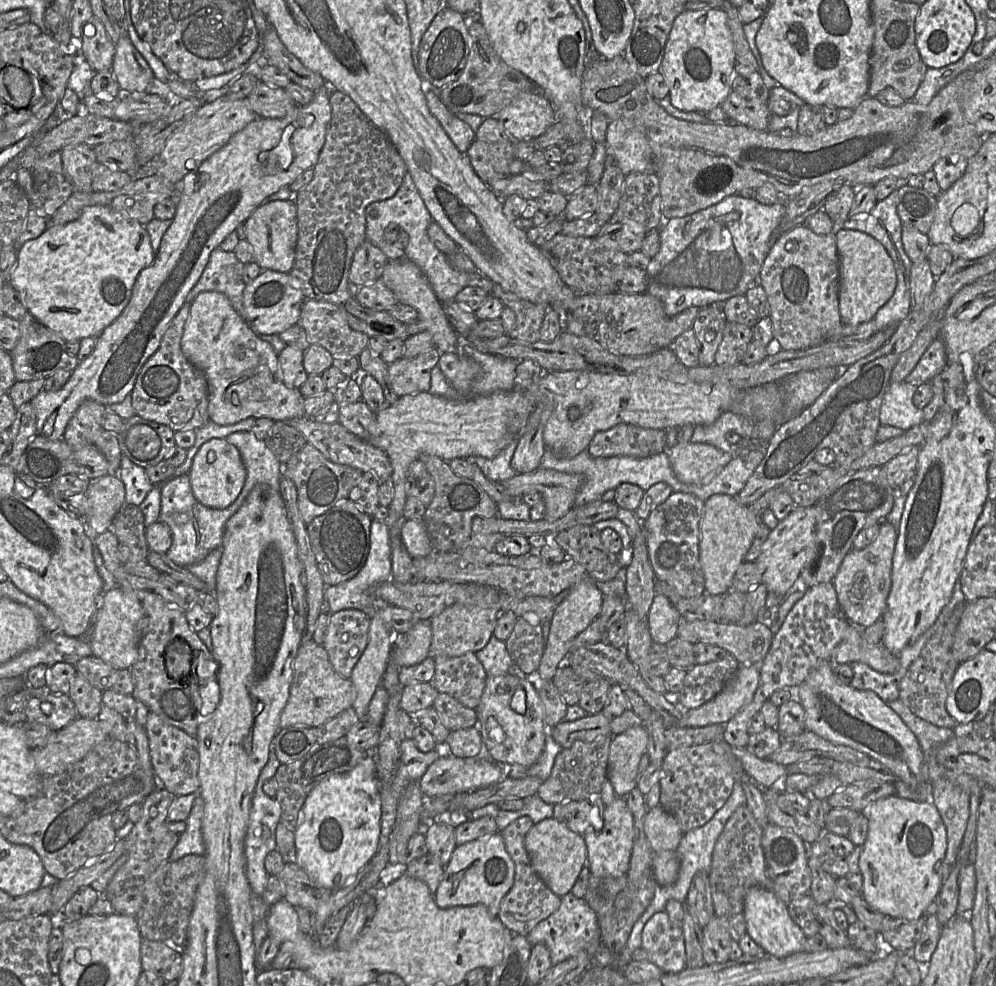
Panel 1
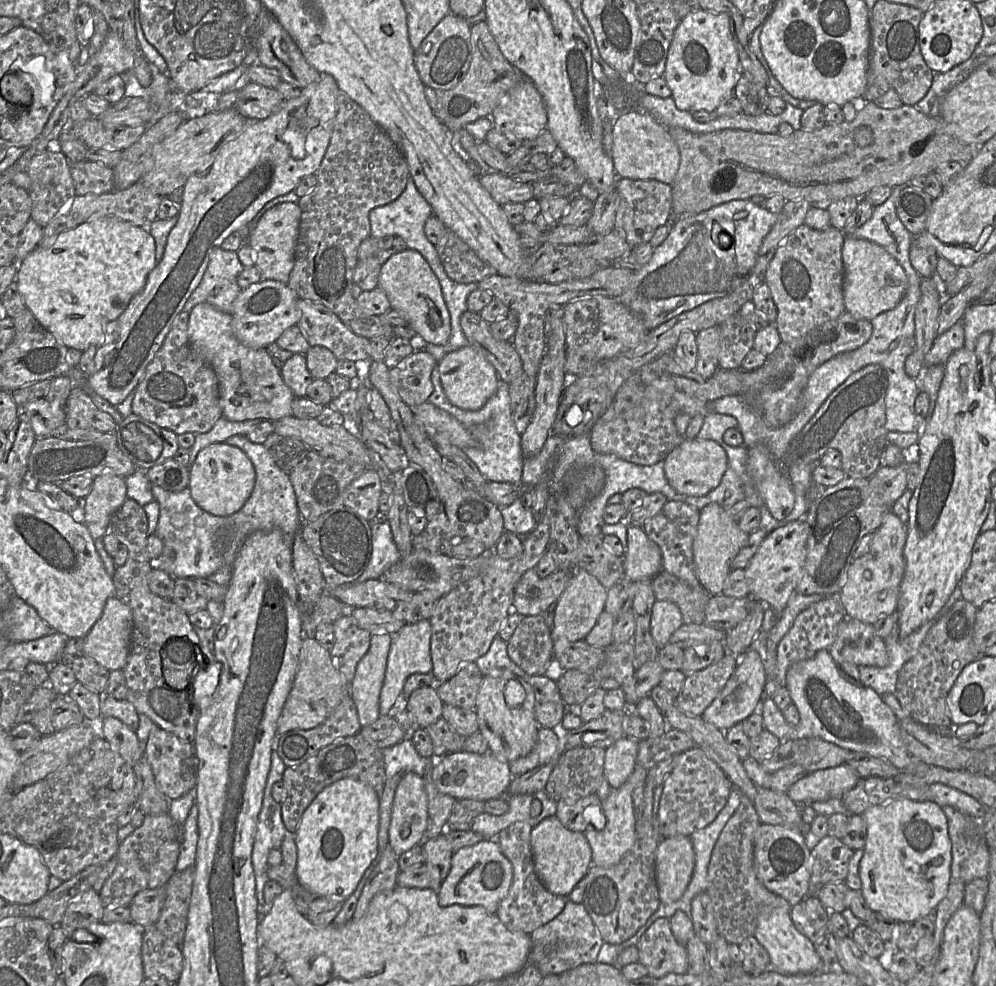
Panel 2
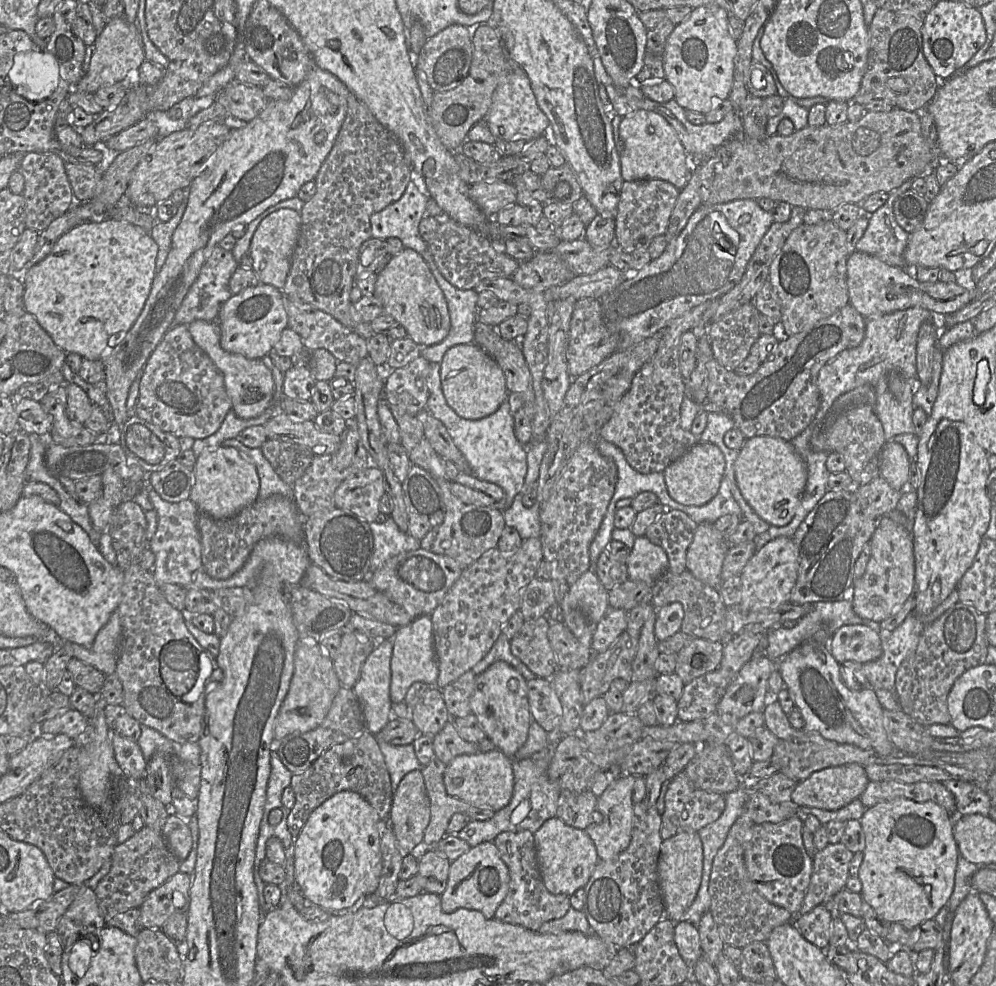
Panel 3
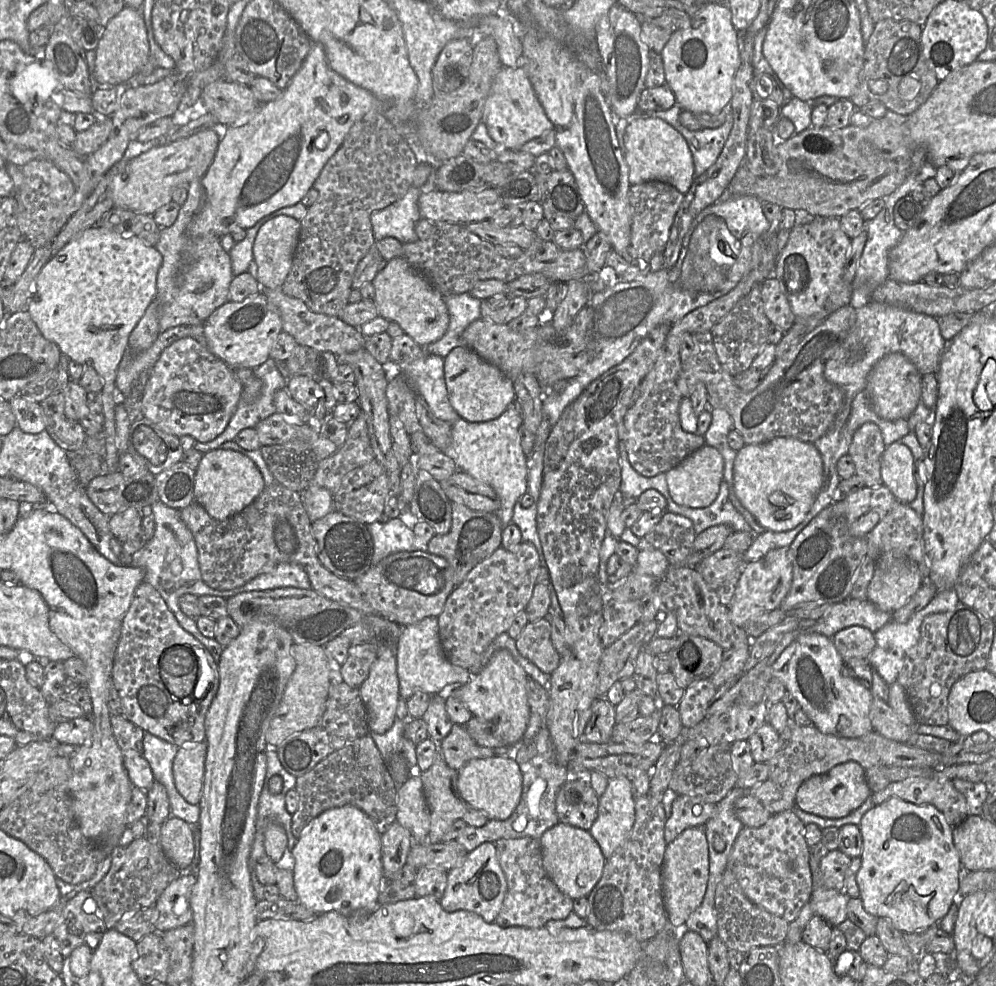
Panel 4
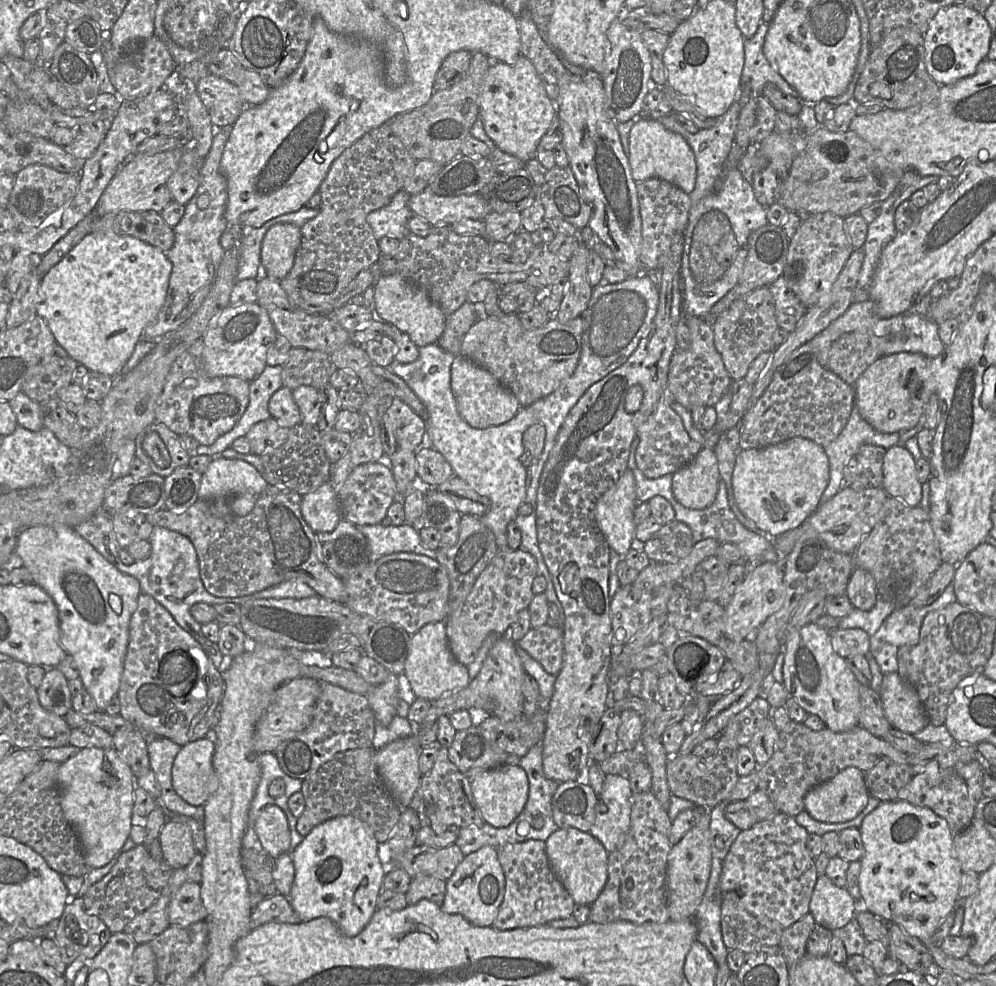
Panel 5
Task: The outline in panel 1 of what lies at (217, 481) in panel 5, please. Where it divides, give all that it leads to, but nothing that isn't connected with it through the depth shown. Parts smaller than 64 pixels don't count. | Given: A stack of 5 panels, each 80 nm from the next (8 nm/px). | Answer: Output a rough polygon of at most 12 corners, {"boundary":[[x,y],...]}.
{"boundary":[[213,438],[188,472],[204,506],[225,509],[247,471],[239,450]]}

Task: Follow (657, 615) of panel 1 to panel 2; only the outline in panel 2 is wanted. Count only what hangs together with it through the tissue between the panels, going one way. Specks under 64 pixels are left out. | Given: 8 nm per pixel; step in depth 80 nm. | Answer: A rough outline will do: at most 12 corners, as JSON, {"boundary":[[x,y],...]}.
{"boundary":[[656,600],[650,631],[659,648],[683,624],[679,607]]}

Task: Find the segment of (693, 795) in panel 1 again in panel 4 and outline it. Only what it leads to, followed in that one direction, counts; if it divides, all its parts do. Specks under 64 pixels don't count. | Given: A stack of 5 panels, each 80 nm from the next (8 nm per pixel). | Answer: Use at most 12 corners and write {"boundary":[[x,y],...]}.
{"boundary":[[678,795],[664,829],[666,843],[704,826],[717,804]]}

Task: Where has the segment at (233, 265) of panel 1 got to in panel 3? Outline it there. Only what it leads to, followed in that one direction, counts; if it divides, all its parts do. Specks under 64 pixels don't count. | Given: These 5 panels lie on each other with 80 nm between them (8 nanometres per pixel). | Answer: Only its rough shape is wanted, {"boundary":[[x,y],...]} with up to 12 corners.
{"boundary":[[217,245],[174,316],[173,325],[216,321],[238,267]]}

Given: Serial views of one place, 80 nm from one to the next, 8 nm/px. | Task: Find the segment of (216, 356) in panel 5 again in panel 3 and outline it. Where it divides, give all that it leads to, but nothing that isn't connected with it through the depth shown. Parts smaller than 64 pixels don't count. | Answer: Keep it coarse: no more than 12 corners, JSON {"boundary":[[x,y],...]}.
{"boundary":[[282,290],[232,295],[216,319],[221,347],[269,355],[288,327]]}

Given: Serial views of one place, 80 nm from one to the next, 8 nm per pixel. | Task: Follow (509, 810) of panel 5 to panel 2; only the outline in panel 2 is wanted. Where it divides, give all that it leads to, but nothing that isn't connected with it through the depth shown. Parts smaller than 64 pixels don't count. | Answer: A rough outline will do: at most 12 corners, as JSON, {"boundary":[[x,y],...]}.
{"boundary":[[449,753],[432,779],[455,799],[508,793],[508,762],[493,754]]}

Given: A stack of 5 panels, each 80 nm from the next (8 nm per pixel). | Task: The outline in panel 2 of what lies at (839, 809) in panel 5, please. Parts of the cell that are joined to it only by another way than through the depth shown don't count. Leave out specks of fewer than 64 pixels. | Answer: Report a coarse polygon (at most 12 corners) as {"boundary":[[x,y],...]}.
{"boundary":[[844,763],[817,770],[786,792],[795,803],[840,798],[861,780]]}

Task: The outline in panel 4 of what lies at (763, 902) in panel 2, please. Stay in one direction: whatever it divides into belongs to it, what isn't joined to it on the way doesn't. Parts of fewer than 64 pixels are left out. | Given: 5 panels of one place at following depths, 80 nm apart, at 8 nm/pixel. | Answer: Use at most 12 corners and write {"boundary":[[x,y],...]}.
{"boundary":[[731,869],[715,891],[718,936],[745,953],[789,923],[751,902]]}

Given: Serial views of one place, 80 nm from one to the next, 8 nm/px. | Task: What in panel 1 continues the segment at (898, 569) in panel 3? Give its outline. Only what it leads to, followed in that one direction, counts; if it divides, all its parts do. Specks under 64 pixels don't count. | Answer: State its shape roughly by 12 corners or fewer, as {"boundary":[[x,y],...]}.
{"boundary":[[898,531],[843,559],[832,584],[851,624],[882,618]]}

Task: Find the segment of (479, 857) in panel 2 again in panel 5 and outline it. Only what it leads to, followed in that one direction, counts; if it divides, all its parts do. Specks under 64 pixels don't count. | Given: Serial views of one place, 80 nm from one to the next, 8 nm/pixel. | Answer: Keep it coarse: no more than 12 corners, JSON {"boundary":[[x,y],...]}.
{"boundary":[[497,849],[465,855],[441,909],[492,926],[505,894]]}

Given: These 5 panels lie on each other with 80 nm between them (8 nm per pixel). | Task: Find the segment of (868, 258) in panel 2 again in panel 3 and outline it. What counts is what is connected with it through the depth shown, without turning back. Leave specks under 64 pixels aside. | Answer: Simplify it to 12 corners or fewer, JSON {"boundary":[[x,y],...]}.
{"boundary":[[857,250],[849,304],[864,318],[910,307],[934,316],[975,299],[974,285],[921,282]]}

